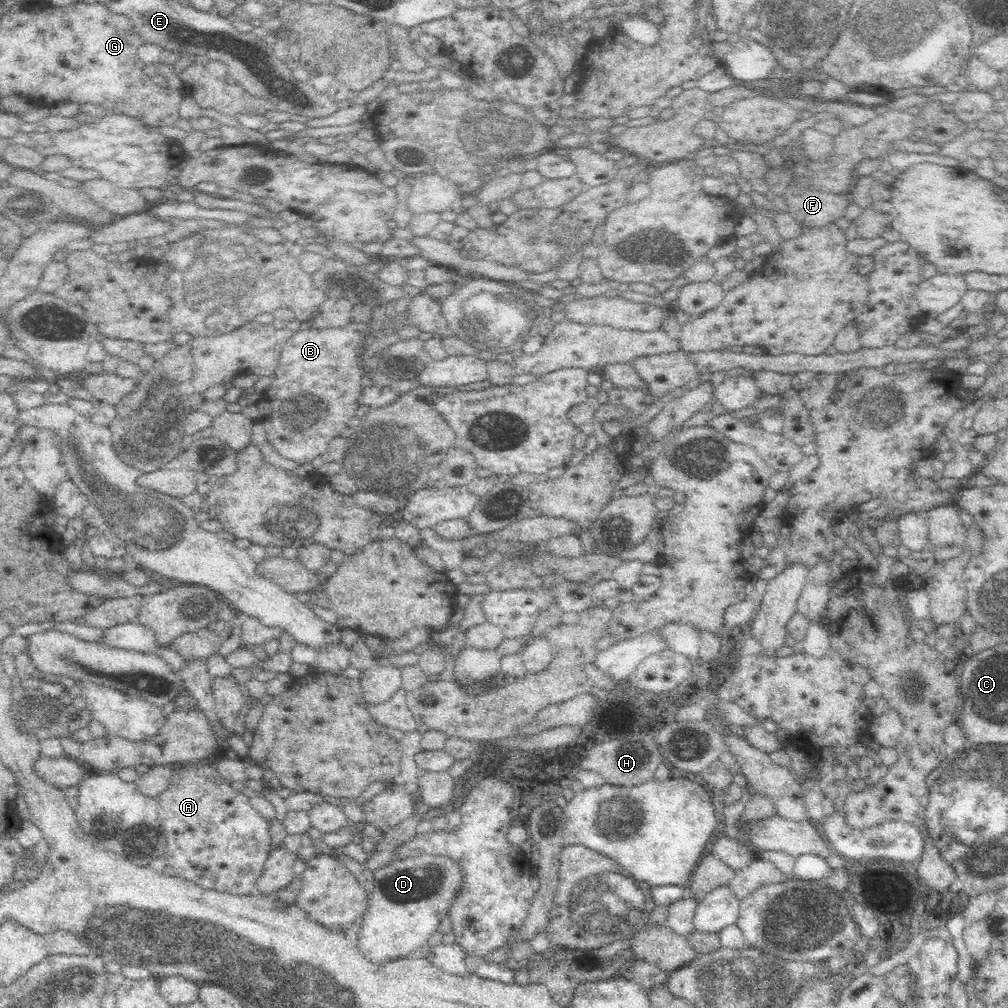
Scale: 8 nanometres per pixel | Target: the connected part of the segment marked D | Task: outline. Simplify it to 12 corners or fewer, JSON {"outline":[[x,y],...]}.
{"outline":[[447,856],[395,859],[357,934],[374,964],[419,953],[464,876]]}

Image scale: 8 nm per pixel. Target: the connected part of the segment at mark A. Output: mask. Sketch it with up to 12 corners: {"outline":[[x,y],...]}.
{"outline":[[210,762],[156,798],[162,855],[206,890],[254,893],[270,823]]}

